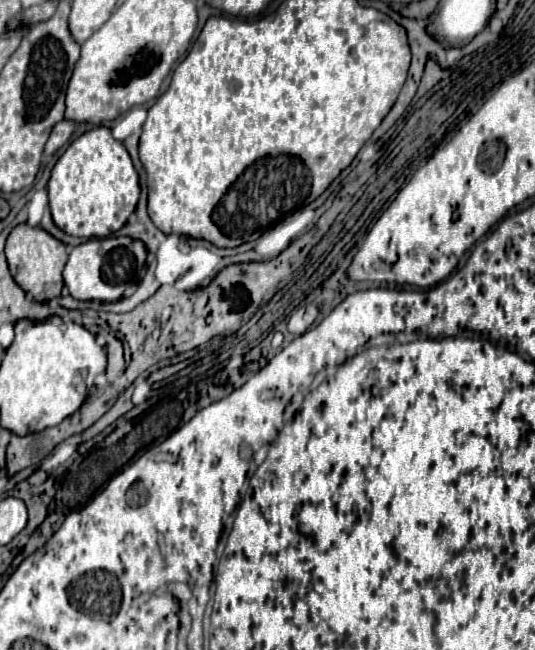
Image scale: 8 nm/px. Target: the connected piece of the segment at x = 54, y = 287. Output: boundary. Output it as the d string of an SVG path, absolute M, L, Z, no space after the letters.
M18 224L8 240L6 240L6 258L10 264L10 272L14 280L20 284L22 290L30 292L34 300L38 302L48 302L52 298L58 298L64 280L62 280L62 270L66 264L66 246L40 226L28 226L28 224Z

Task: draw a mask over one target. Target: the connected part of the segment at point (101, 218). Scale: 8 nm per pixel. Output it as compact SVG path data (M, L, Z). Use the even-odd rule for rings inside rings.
M96 126L76 138L58 158L48 182L54 224L66 234L82 238L106 238L118 232L134 212L138 196L140 182L132 158L106 126Z

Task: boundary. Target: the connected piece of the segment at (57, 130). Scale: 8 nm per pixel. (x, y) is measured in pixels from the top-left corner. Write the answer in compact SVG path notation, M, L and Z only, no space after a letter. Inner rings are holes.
M62 120L62 122L58 122L58 124L54 126L54 130L52 130L52 134L50 134L50 140L46 142L44 154L48 156L48 154L56 152L58 148L62 148L62 146L70 140L74 128L76 128L76 122L74 122L74 120Z

